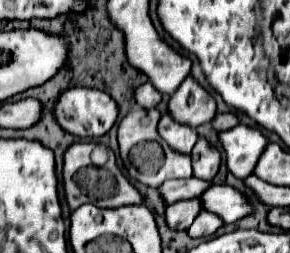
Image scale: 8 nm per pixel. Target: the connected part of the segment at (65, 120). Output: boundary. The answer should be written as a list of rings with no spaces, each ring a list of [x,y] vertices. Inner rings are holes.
[[[69,88],[55,100],[57,124],[79,138],[99,138],[117,120],[117,104],[107,92],[95,88]]]

